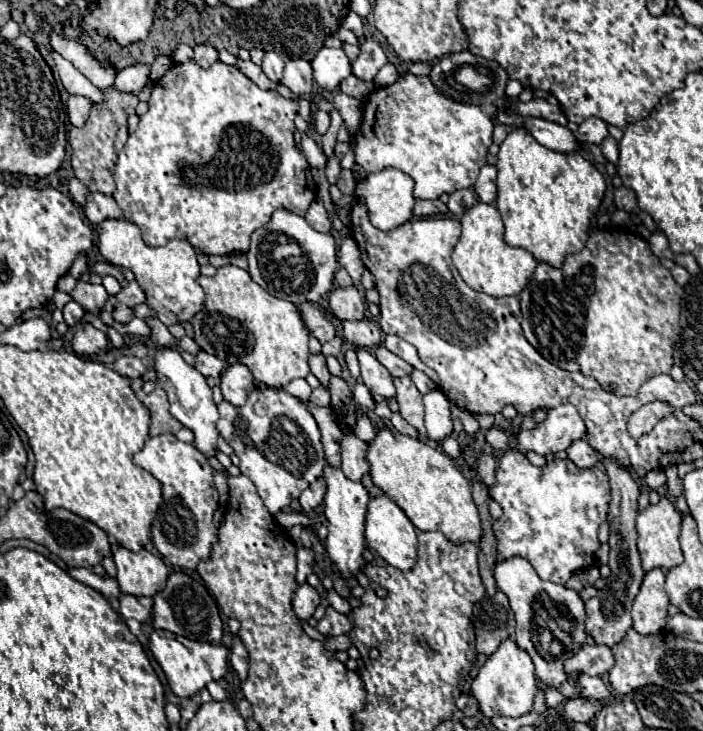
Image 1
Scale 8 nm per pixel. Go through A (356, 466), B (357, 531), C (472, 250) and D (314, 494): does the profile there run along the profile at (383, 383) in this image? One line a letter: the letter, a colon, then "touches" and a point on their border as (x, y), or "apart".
A: apart
B: apart
C: apart
D: apart

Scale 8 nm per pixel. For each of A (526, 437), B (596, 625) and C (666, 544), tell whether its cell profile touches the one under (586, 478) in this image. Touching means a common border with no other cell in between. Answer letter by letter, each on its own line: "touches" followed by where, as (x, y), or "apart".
A: touches (519, 450)
B: touches (608, 489)
C: apart

